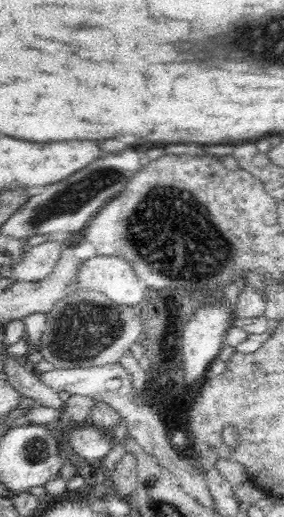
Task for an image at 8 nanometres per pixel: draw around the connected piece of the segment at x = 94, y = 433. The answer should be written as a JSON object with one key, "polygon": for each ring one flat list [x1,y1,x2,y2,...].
{"polygon":[[87,424,82,427,75,427,75,429,69,431,69,435,66,435,65,437,68,438,68,443,73,448,73,451,77,453,77,455,80,455,83,459,86,459,87,462,94,462,97,459,103,460,109,451,111,451,112,448,112,442,110,438,110,433,103,429,103,428,95,428,91,424]]}

